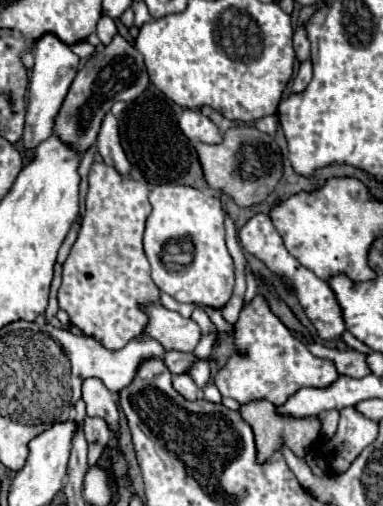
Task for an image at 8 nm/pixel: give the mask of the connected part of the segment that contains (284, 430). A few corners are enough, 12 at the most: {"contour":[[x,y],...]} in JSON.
{"contour":[[266,399],[244,403],[256,459],[264,463],[282,445],[304,457],[314,447],[318,423],[276,415]]}

